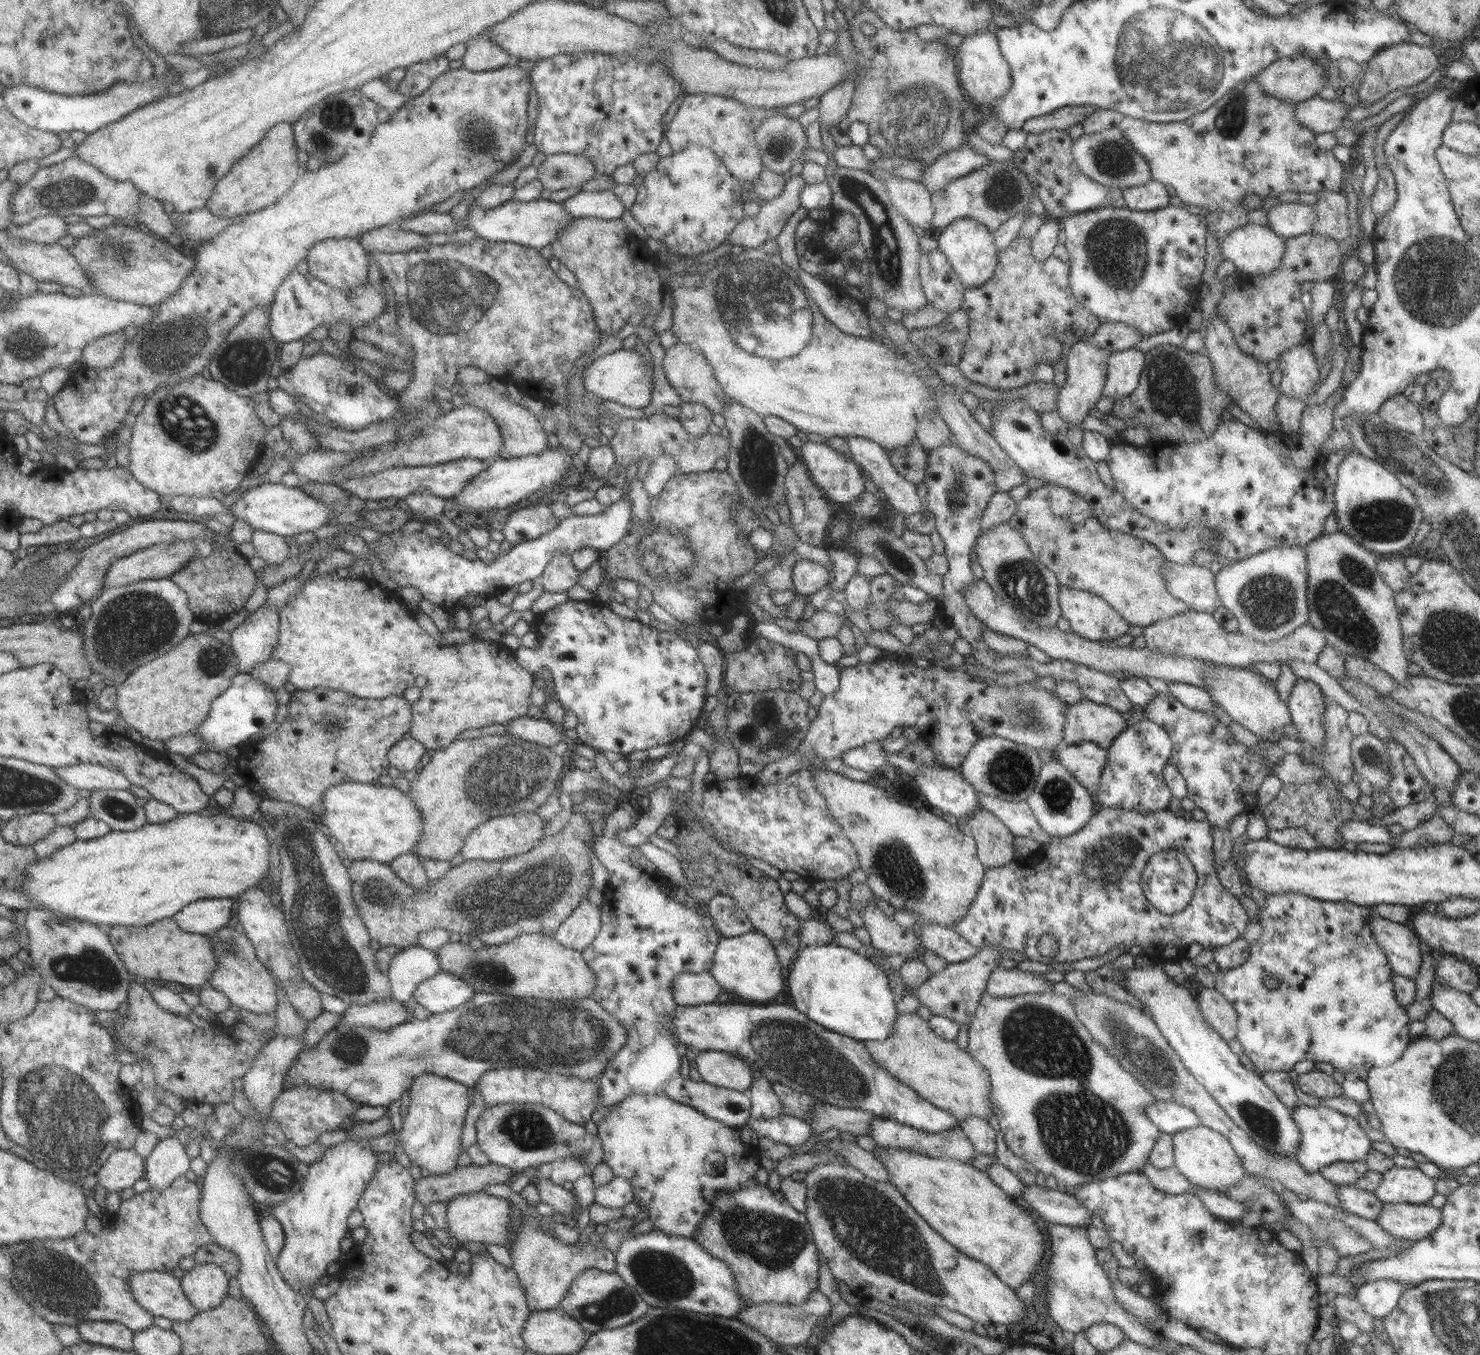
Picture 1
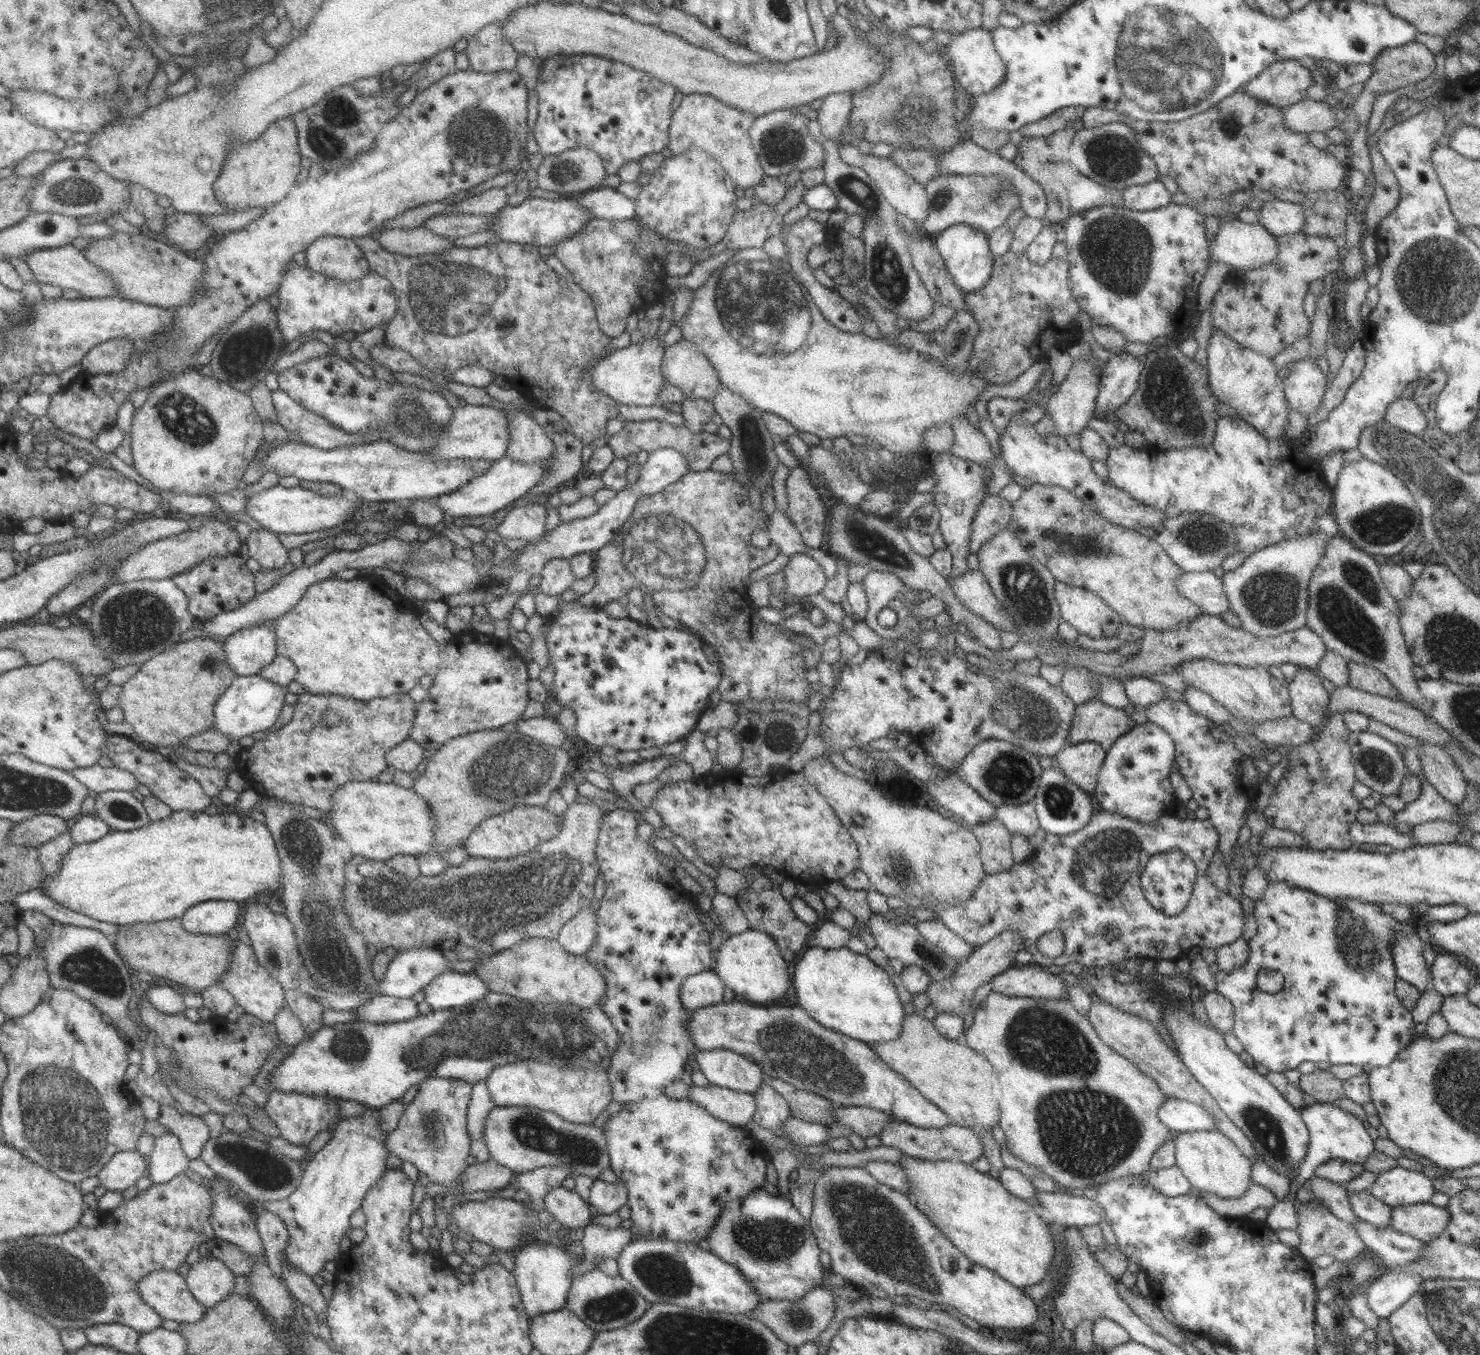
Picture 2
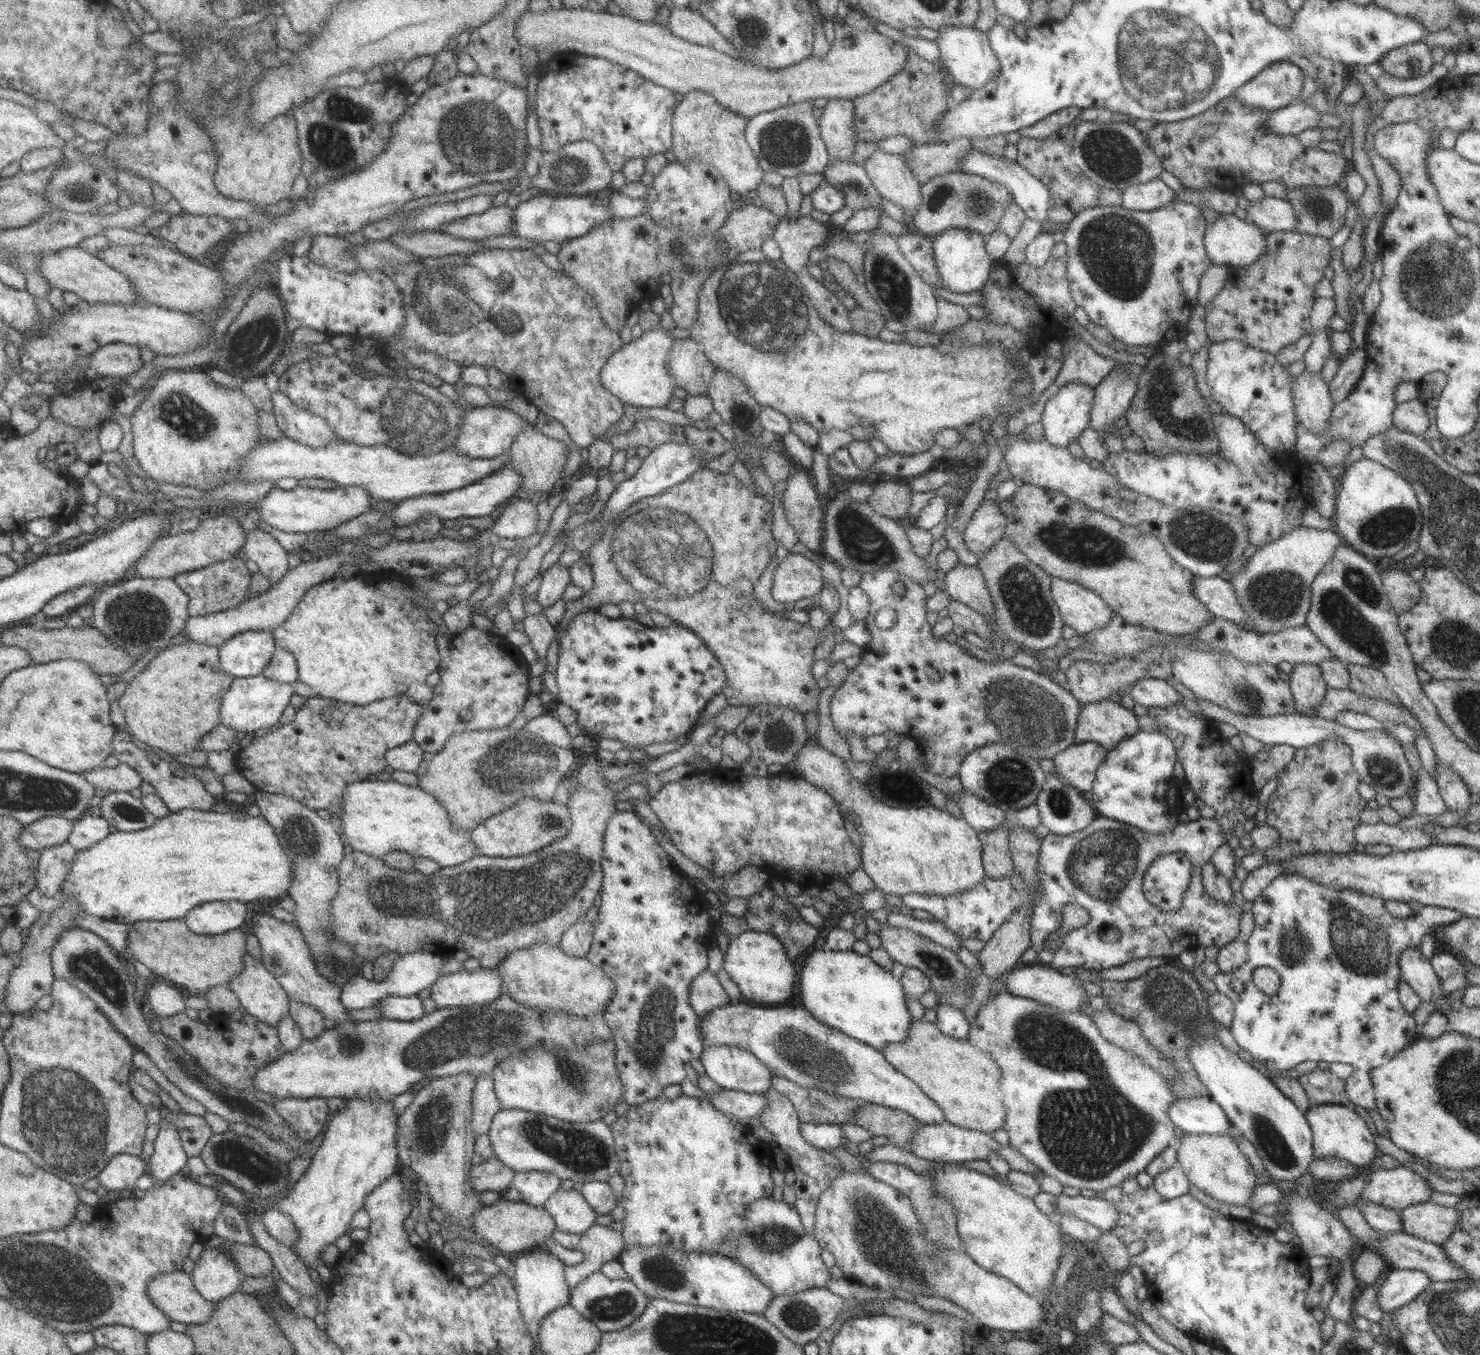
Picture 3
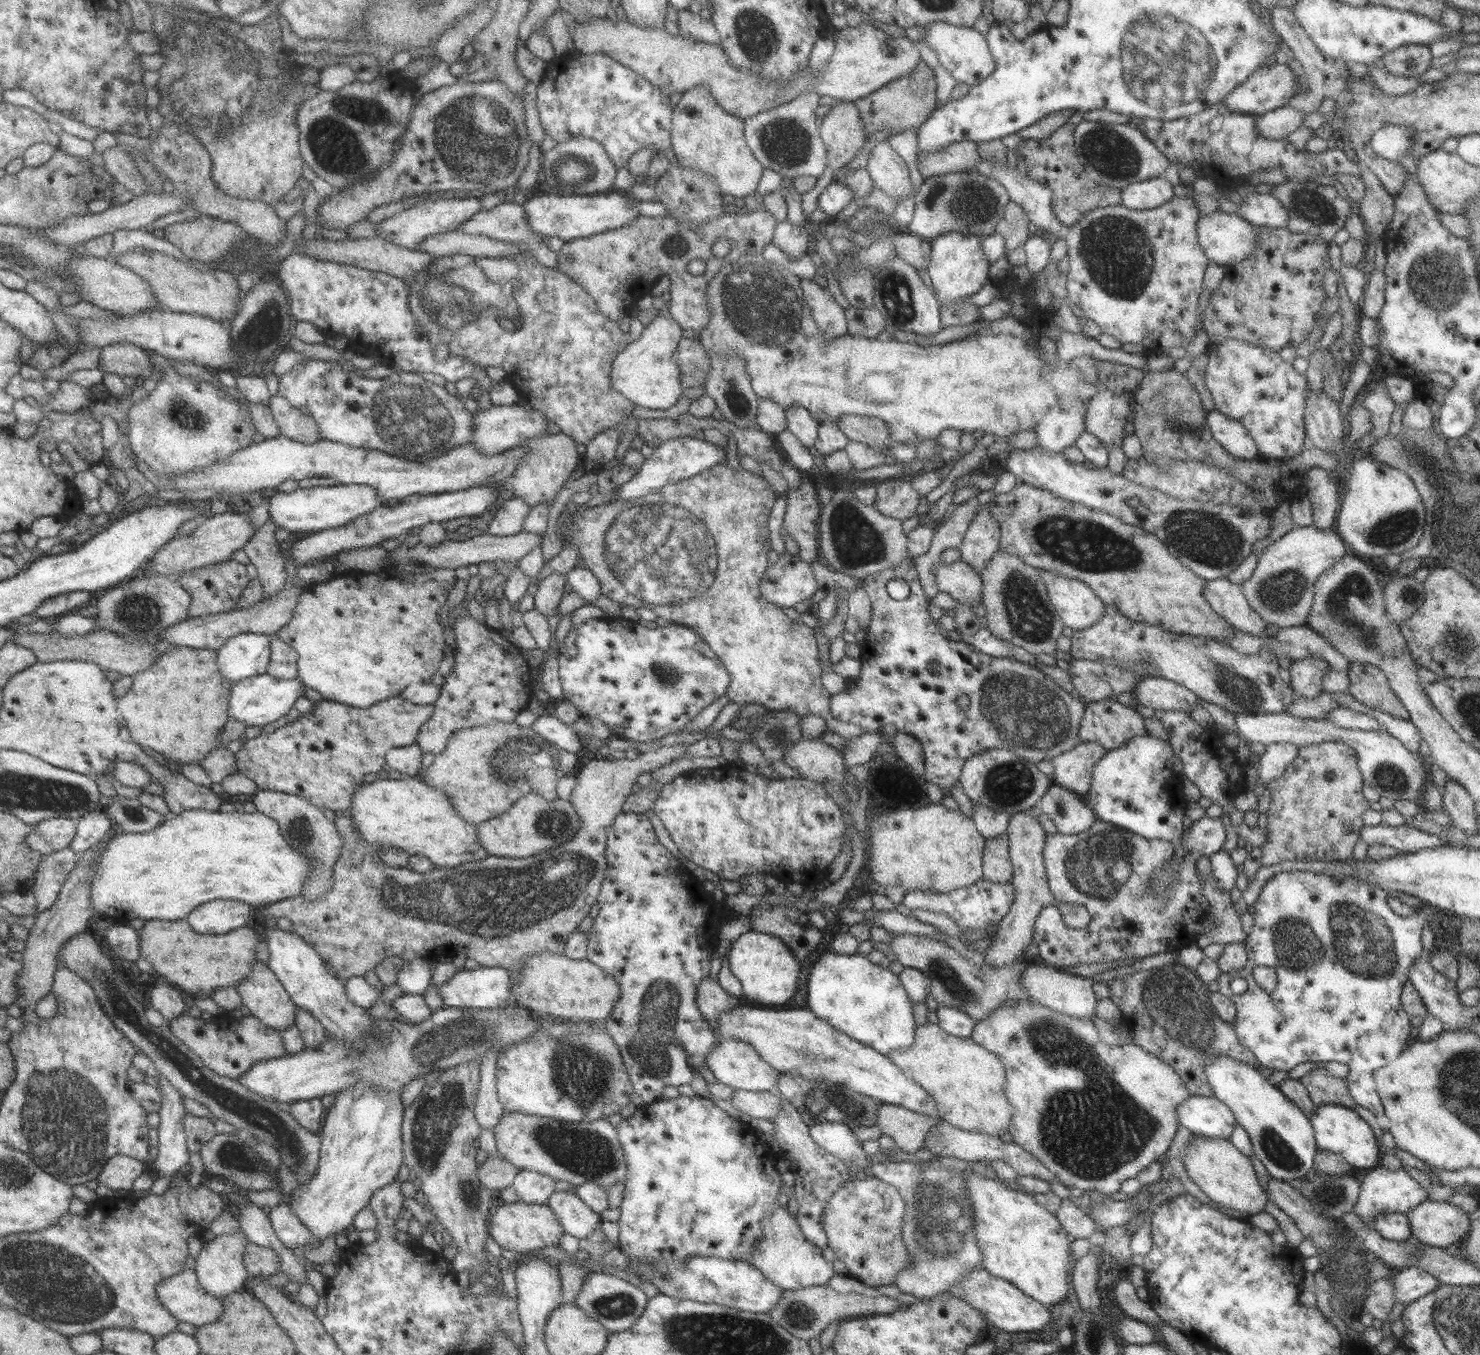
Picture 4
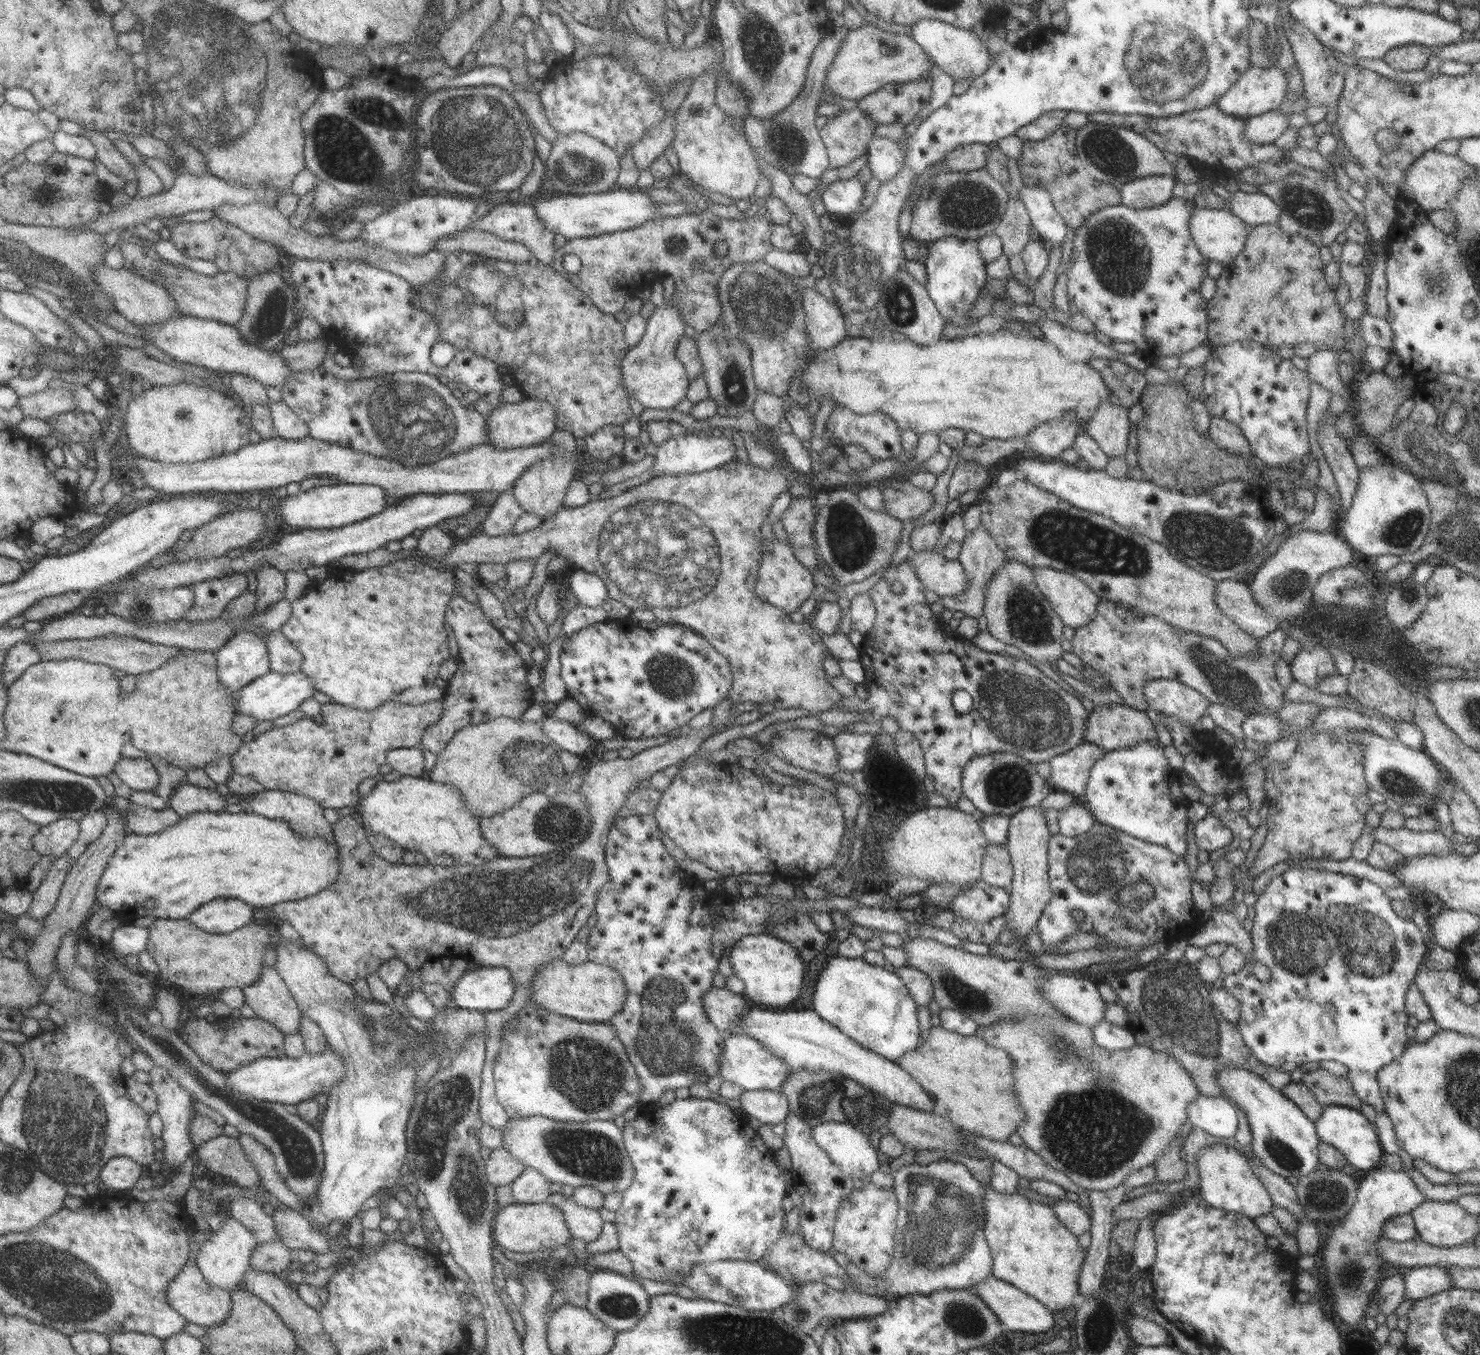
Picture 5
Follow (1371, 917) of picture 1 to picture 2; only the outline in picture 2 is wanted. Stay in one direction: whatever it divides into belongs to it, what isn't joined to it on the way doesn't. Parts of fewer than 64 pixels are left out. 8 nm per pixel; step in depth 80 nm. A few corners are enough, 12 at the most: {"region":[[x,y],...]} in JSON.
{"region":[[1397,933],[1390,942],[1396,975],[1419,992],[1430,972],[1422,935]]}

